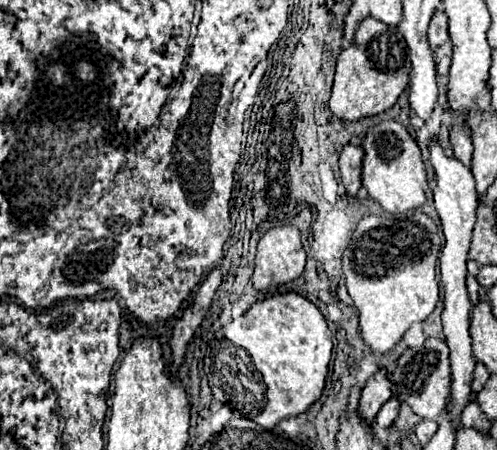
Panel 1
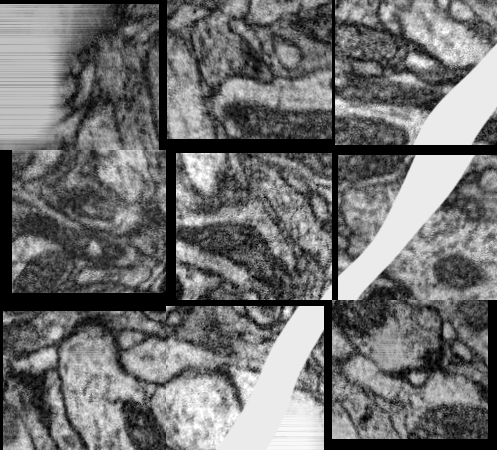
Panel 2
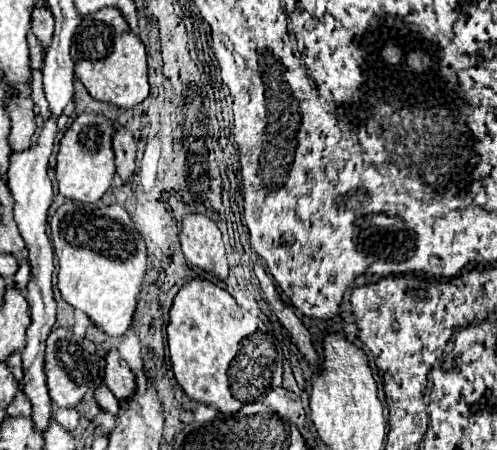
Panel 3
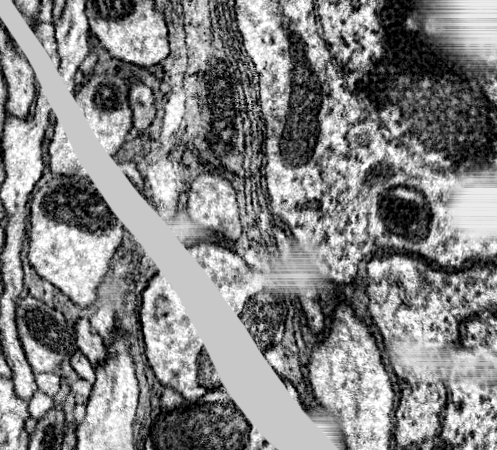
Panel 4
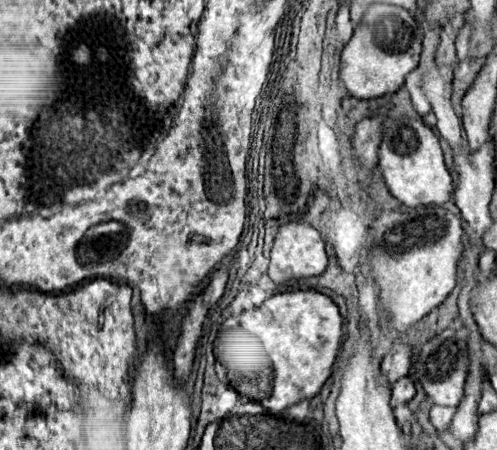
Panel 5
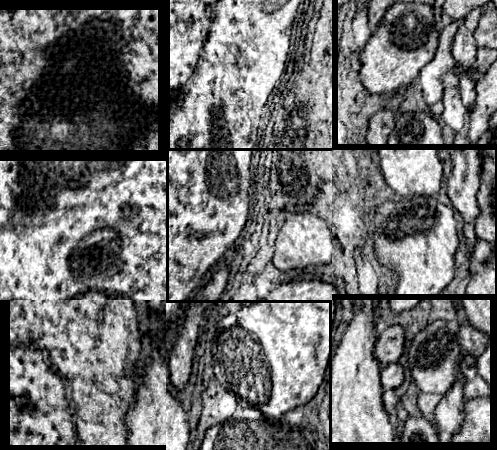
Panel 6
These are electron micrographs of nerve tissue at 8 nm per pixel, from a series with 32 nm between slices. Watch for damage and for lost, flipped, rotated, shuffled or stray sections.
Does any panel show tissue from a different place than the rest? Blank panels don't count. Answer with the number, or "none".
2

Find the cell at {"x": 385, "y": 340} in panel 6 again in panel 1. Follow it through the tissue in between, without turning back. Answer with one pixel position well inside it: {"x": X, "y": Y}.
{"x": 377, "y": 391}

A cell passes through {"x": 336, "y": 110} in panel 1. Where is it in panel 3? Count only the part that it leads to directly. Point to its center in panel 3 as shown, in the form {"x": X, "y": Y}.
{"x": 112, "y": 64}

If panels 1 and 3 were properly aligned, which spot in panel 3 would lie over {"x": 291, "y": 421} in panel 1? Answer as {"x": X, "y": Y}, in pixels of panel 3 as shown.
{"x": 204, "y": 407}

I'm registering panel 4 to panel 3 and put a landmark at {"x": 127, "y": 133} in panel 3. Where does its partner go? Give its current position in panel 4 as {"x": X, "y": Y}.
{"x": 148, "y": 91}

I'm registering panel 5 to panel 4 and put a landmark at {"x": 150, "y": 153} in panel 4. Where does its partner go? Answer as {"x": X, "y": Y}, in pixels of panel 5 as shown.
{"x": 359, "y": 200}

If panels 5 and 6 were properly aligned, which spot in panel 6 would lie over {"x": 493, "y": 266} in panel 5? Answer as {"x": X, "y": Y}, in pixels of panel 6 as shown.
{"x": 490, "y": 260}

